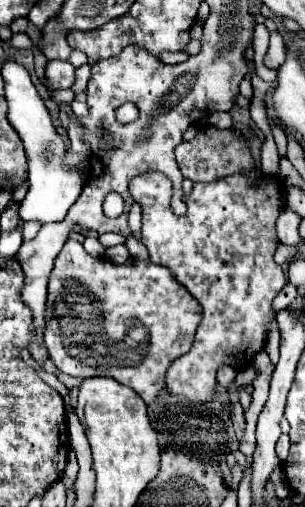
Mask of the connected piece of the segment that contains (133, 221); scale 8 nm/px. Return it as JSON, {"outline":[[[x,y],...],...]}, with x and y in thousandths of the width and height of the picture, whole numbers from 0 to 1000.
{"outline":[[[443,400],[436,412],[420,424],[420,442],[433,452],[439,467],[452,473],[462,469],[462,428],[462,408],[456,402]]]}

